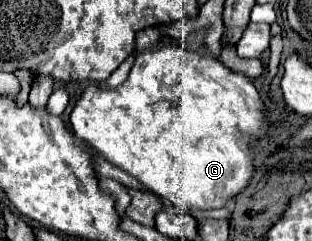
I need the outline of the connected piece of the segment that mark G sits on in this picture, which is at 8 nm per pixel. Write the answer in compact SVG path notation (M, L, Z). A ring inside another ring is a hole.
M162 45L136 53L128 79L116 89L88 85L70 115L76 137L94 147L106 161L136 177L156 195L170 199L178 209L218 209L244 191L254 175L252 137L266 129L264 103L244 75L224 67L220 59L194 53L182 45Z

